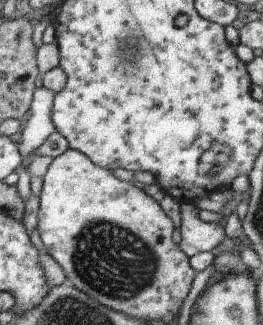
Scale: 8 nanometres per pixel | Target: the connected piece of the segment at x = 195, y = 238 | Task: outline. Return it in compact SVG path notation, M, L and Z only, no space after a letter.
M189 203L180 205L179 249L187 257L196 253L210 252L224 239L225 221L204 223L196 216L196 208Z

